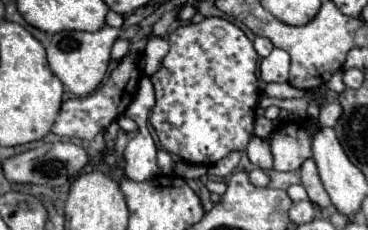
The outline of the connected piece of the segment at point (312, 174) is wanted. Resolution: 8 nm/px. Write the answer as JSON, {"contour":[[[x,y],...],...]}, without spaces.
{"contour":[[[308,159],[308,161],[302,165],[300,173],[302,173],[302,185],[306,187],[310,201],[312,201],[316,207],[320,207],[320,209],[330,207],[330,197],[328,197],[328,193],[326,193],[322,181],[320,181],[320,177],[318,177],[316,163],[314,163],[312,159]]]}

